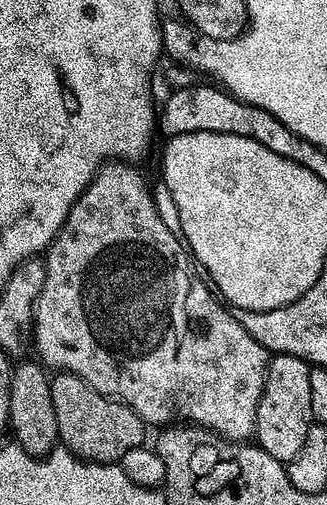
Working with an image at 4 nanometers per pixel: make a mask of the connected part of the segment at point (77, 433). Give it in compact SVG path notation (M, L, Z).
M59 372L51 376L53 411L57 413L59 444L79 457L94 464L113 464L129 450L144 447L143 419L127 404L116 400L89 386L77 374Z

